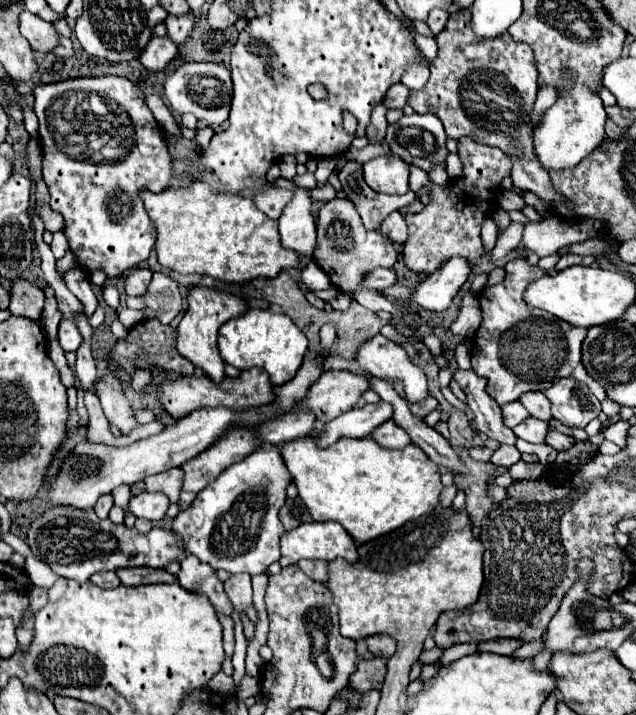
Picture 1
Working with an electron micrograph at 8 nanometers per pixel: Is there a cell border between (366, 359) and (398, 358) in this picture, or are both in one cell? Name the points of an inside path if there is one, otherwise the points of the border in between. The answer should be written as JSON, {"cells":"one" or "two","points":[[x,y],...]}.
{"cells":"one","points":[[382,357]]}

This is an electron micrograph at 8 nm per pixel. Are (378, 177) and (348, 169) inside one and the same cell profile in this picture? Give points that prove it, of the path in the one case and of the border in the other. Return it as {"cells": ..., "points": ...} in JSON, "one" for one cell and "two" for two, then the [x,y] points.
{"cells":"two","points":[[363,166],[364,179],[366,180],[366,183],[368,183],[368,185],[374,191],[376,191],[376,193],[394,196],[406,194],[410,190]]}

